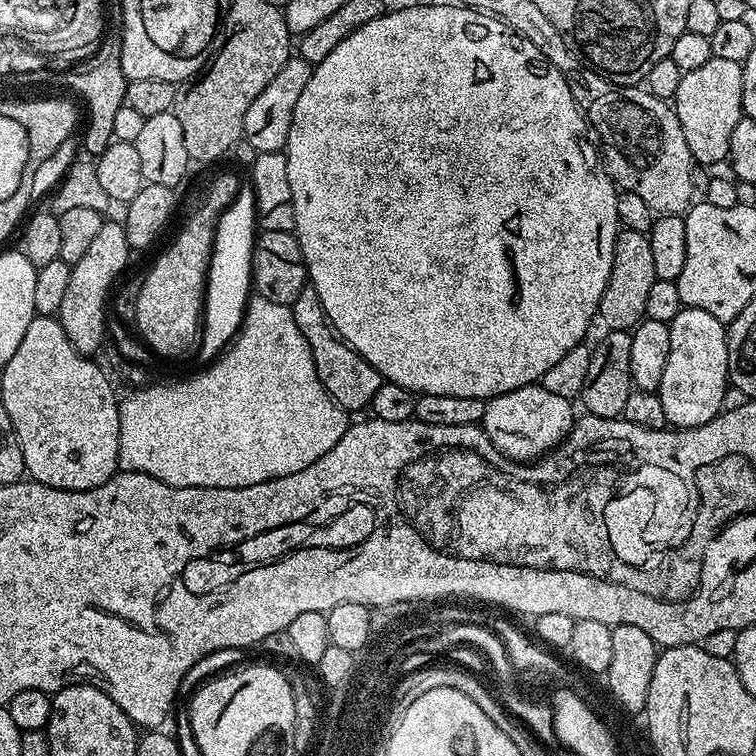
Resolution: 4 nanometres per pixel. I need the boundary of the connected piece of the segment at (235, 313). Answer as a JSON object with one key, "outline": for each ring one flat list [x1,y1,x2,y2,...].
{"outline":[[241,183,234,202,220,215,211,262,208,263,200,341,196,348,204,364,214,360,232,342,244,318,244,308,252,290,252,252,258,226,255,215,251,183]]}

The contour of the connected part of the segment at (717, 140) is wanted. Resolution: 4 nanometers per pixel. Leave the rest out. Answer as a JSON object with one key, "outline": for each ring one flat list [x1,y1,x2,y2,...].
{"outline":[[712,56,698,70,684,73,678,82,678,94,674,101,676,117,686,134,686,146,690,146,693,161,705,166,724,164,730,150,730,134,744,116,742,106,743,64,730,62,727,58]]}

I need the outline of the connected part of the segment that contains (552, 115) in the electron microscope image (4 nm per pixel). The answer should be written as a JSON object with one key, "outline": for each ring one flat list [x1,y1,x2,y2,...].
{"outline":[[414,6,414,7,413,7,413,8,407,8,407,9,406,9,406,10,398,10,398,11,397,11,397,12,389,12,389,11,385,11,385,13,384,13,384,15,382,15,382,16,379,16,379,17,378,17,378,18,374,18,374,22,366,22,366,26,362,26,362,27,361,27,361,28,359,28,359,29,358,29,358,30,354,30,354,34,350,34,350,35,349,35,349,36,347,36,347,37,346,37,346,38,342,38,342,42,338,42,338,46,334,46,334,50,333,50,333,51,332,51,332,53,330,53,330,54,329,54,329,55,328,55,328,56,327,56,327,58,322,58,322,62,321,62,321,63,320,63,320,64,317,64,317,65,315,65,315,67,313,67,313,69,312,69,312,73,311,73,311,74,310,74,310,82,306,82,306,90,302,90,302,95,300,95,300,97,298,97,298,106,294,106,294,122,290,122,290,134,289,134,289,135,288,135,288,147,287,147,287,149,286,149,286,171,288,171,288,172,289,172,289,173,290,173,290,194,294,194,294,222,295,222,295,223,296,223,296,231,295,231,295,233,294,233,294,235,295,235,295,237,296,237,296,241,297,241,297,242,298,242,298,243,299,243,299,244,300,244,300,249,301,249,301,250,302,250,302,258,303,258,303,259,304,259,304,265,305,265,305,266,306,266,306,270,307,270,307,271,308,271,308,284,309,284,309,285,310,285,310,287,312,287,312,289,314,289,314,290,315,290,315,291,316,291,316,293,317,293,317,294,318,294,318,298,319,298,319,299,320,299,320,301,321,301,321,302,322,302,322,310,326,310,326,314,327,314,327,315,328,315,328,323,329,323,329,324,331,324,331,325,332,325,332,327,333,327,333,329,334,329,334,331,335,331,335,333,336,333,336,335,337,335,337,336,339,336,339,337,340,337,340,339,341,339,341,340,343,340,343,341,344,341,344,343,346,343,346,344,348,344,348,345,350,345,350,346,351,346,351,347,352,347,352,348,353,348,353,350,355,350,355,352,357,352,357,353,358,353,358,354,362,354,362,358,366,358,366,362,370,362,370,366,374,366,374,370,378,370,378,371,379,371,379,372,380,372,380,374,381,374,381,377,383,377,383,379,384,379,384,380,385,380,385,381,387,381,387,383,390,383,390,384,397,384,397,385,398,385,398,386,406,386,406,387,407,387,407,388,408,388,408,389,409,389,409,390,411,390,411,391,412,391,412,392,415,392,415,393,417,393,417,394,450,394,450,395,451,395,451,396,453,396,453,397,454,397,454,398,478,398,478,399,479,399,479,400,483,400,483,401,485,401,485,402,487,402,487,401,489,401,489,400,491,400,491,399,492,399,492,397,494,397,494,396,501,396,501,395,502,395,502,394,506,394,506,393,507,393,507,392,509,392,509,391,510,391,510,390,518,390,518,389,519,389,519,388,521,388,521,387,522,387,522,386,526,386,526,385,527,385,527,384,535,384,535,383,537,383,537,382,540,382,540,381,543,381,543,378,544,378,544,375,545,375,545,374,546,374,546,370,550,370,550,366,554,366,554,362,558,362,558,361,560,361,560,360,561,360,561,359,562,359,562,358,563,358,563,357,564,357,564,356,565,356,565,354,566,354,566,350,574,350,574,346,578,346,578,345,579,345,579,344,582,344,582,343,585,343,585,340,586,340,586,337,584,337,584,335,586,335,586,334,587,334,587,332,588,332,588,327,590,327,590,326,591,326,591,324,592,324,592,320,593,320,593,324,594,324,594,321,595,321,595,320,596,320,596,319,597,319,597,316,598,316,598,313,599,313,599,310,600,310,600,299,601,299,601,298,602,298,602,294,603,294,603,293,604,293,604,291,605,291,605,290,606,290,606,282,607,282,607,281,608,281,608,279,609,279,609,278,610,278,610,266,611,266,611,265,612,265,612,263,613,263,613,262,614,262,614,242,615,242,615,241,616,241,616,234,617,234,617,232,619,232,619,231,621,231,621,227,620,227,620,219,619,219,619,218,618,218,618,202,617,202,617,201,616,201,616,194,617,194,617,191,618,191,618,188,617,188,617,185,616,185,616,184,615,184,615,183,614,183,614,181,613,181,613,179,612,179,612,177,611,177,611,176,609,176,609,175,608,175,608,173,607,173,607,171,606,171,606,169,605,169,605,167,604,167,604,165,603,165,603,163,602,163,602,156,601,156,601,153,600,153,600,152,599,152,599,151,598,151,598,148,597,148,597,145,596,145,596,144,595,144,595,143,593,143,593,141,592,141,592,140,591,140,591,139,590,139,590,125,589,125,589,123,588,123,588,121,587,121,587,119,586,119,586,117,585,117,585,115,584,115,584,113,583,113,583,112,581,112,581,111,580,111,580,105,579,105,579,104,577,104,577,103,576,103,576,99,575,99,575,98,574,98,574,94,573,94,573,93,572,93,572,91,571,91,571,90,570,90,570,86,569,86,569,85,568,85,568,82,569,82,569,79,568,79,568,77,567,77,567,75,566,75,566,74,565,74,565,72,564,72,564,71,562,71,562,70,561,70,561,69,560,69,560,68,559,68,559,67,558,67,558,66,554,66,554,62,550,62,550,58,546,58,546,54,542,54,542,50,538,50,538,46,534,46,534,42,530,42,530,41,529,41,529,40,528,40,528,39,526,39,526,38,525,38,525,37,524,37,524,36,519,36,519,35,518,35,518,33,517,33,517,32,516,32,516,31,514,31,514,30,513,30,513,28,512,28,512,27,511,27,511,26,509,26,509,25,508,25,508,24,503,24,503,23,502,23,502,22,501,22,501,21,500,21,500,19,498,19,498,18,497,18,497,17,496,17,496,16,490,16,490,15,488,15,488,13,486,13,486,12,477,12,477,11,476,11,476,9,475,9,475,8,459,8,459,7,458,7,458,6]]}

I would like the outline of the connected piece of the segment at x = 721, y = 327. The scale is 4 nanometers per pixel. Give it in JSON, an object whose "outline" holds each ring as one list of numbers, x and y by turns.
{"outline":[[683,307,668,325,670,358,658,394,674,428,697,428,709,424,724,407,724,395,730,387,728,378,728,334,726,326,706,310]]}

